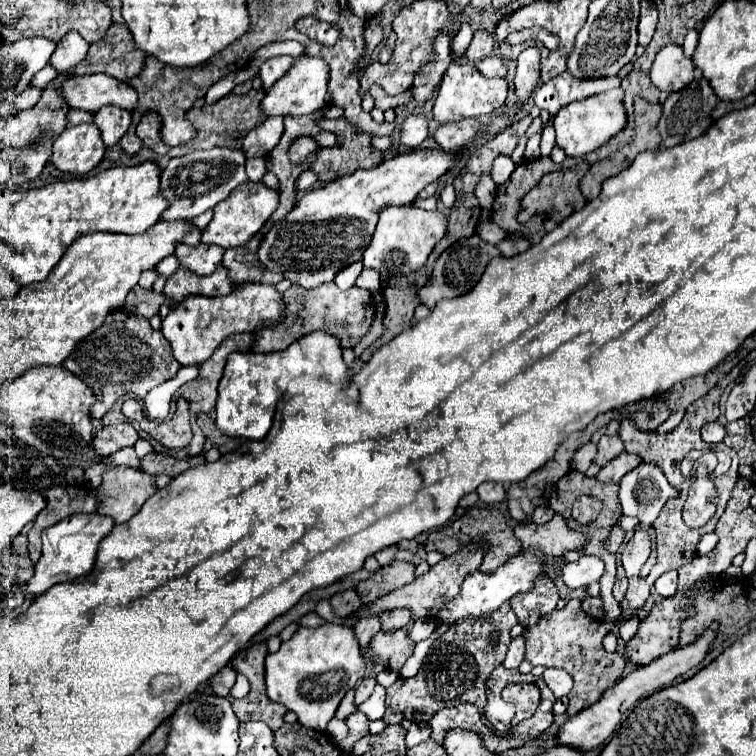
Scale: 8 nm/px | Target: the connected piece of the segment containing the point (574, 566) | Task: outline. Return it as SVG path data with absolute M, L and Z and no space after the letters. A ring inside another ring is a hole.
M580 556L578 562L562 566L562 580L568 588L586 588L604 574L604 562L598 556Z

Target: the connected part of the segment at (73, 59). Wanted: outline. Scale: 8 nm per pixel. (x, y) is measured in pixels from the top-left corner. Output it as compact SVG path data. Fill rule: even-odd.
M70 30L58 44L50 58L50 64L58 72L68 72L74 64L78 64L88 52L88 42L82 40L82 36L74 30Z

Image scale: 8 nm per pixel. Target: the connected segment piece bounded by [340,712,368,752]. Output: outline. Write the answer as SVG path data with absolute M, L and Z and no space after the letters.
M354 712L354 714L350 714L346 718L346 726L348 726L348 736L340 742L342 752L350 752L354 742L360 740L368 732L368 718L364 714L360 714L360 712Z

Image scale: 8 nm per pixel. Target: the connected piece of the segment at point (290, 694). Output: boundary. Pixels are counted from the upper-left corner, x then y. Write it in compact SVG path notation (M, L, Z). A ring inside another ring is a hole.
M302 626L290 640L282 642L278 652L266 656L266 694L270 700L284 704L290 712L296 712L302 726L326 730L340 700L364 678L364 672L366 664L358 652L358 640L350 626Z

